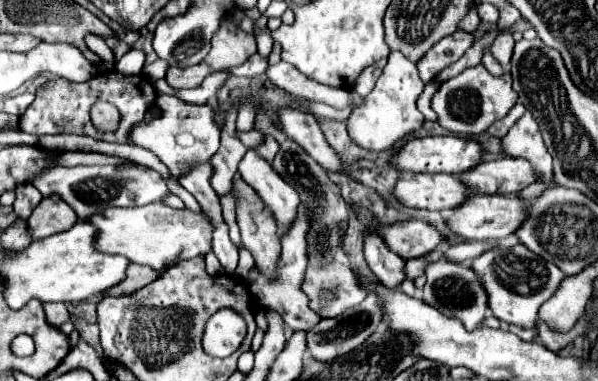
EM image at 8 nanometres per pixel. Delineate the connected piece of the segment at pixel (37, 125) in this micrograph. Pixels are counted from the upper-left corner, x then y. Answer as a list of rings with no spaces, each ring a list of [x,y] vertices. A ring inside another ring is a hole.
[[[115,69],[101,71],[93,75],[85,83],[69,83],[63,79],[49,81],[45,85],[43,93],[37,93],[35,101],[29,105],[29,109],[19,119],[19,129],[31,135],[61,135],[61,133],[73,133],[73,135],[89,135],[93,139],[109,141],[109,143],[127,143],[129,133],[137,123],[143,121],[143,115],[147,113],[149,105],[155,103],[157,91],[151,87],[151,81],[145,75],[123,75]],[[95,101],[111,101],[123,115],[121,125],[115,133],[97,133],[95,127],[91,127],[89,109]]]

